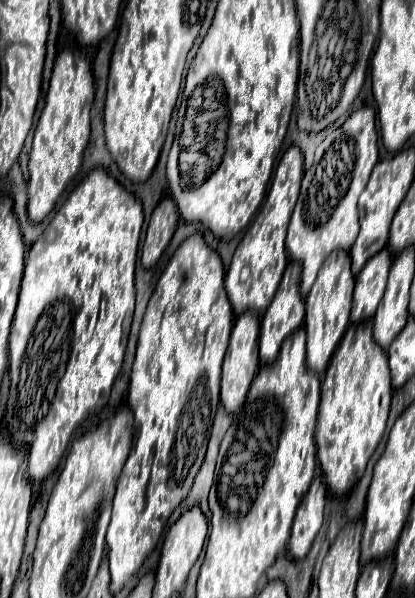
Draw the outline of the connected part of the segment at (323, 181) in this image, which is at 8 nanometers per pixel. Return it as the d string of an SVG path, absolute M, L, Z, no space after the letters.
M359 108L355 110L341 128L337 128L335 132L331 132L315 150L315 160L313 166L309 170L305 170L303 182L301 182L301 194L295 206L295 212L291 216L289 222L289 230L287 230L287 252L291 256L291 260L297 260L301 264L301 296L305 298L317 278L317 272L321 268L321 264L325 262L325 258L333 252L333 250L349 250L359 234L359 210L357 210L357 200L359 194L365 190L371 170L379 160L379 148L377 148L377 128L375 128L375 110L373 108Z

